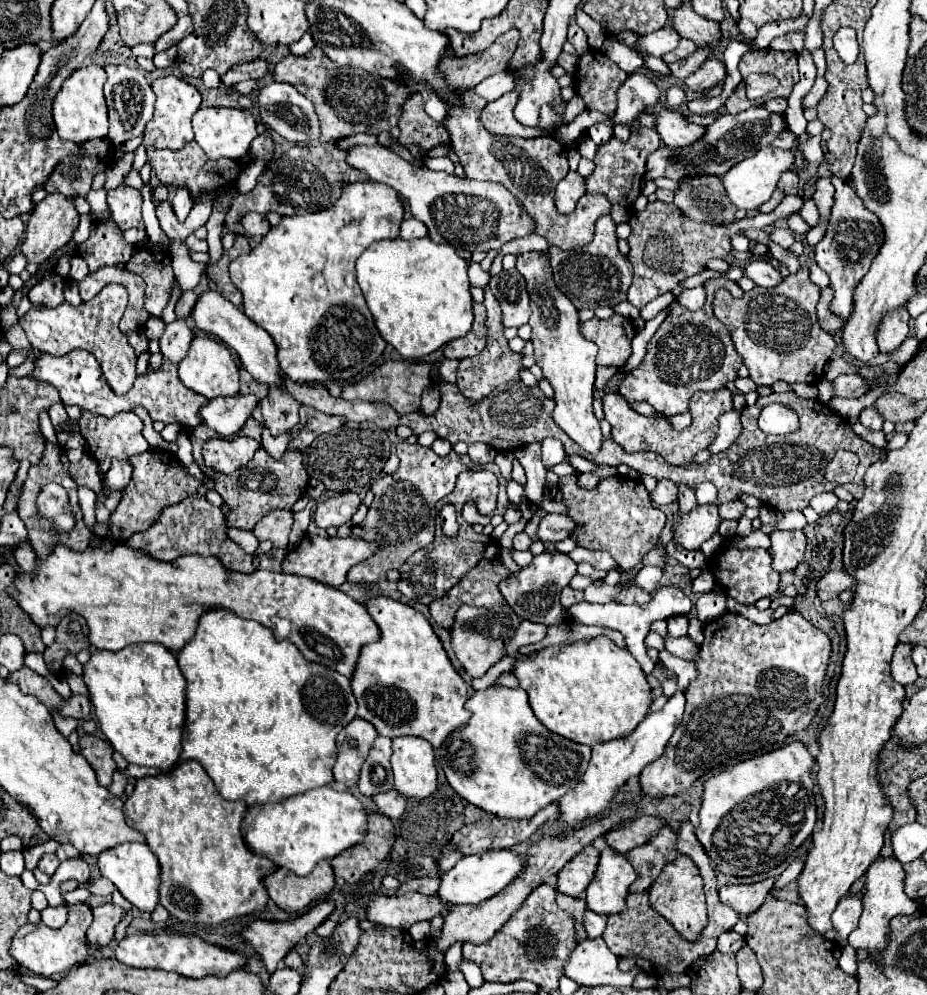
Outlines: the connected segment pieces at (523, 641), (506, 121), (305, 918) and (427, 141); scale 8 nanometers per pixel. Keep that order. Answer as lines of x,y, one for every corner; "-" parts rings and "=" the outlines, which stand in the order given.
524,621
520,627
518,627
518,633
514,637
514,641
510,643
510,649
508,649
508,655
516,655
518,649
522,645
532,645
532,643
538,643
546,637
546,631
548,627
542,625
542,623
532,623
532,621
=
504,93
500,99
488,103
482,109
482,125
492,135
510,135
510,137
538,137
538,129
524,127
514,117
514,105
518,101
518,93
=
326,899
326,901
318,903
314,909
310,909
306,915
302,915
302,917
294,919
294,921
254,921
250,927
246,927
240,933
240,939
258,953
258,957
264,963
266,971
274,973
276,967
278,967
278,963
286,957
286,953
292,947
296,947
302,937
306,937
310,931
314,931
332,911
334,911
334,903
330,899
=
414,93
406,99
402,105
402,115
400,115
400,145
422,145
424,149
432,149
440,143
448,143
448,131
444,129
442,123
434,121
426,111
424,111
424,99
420,93

